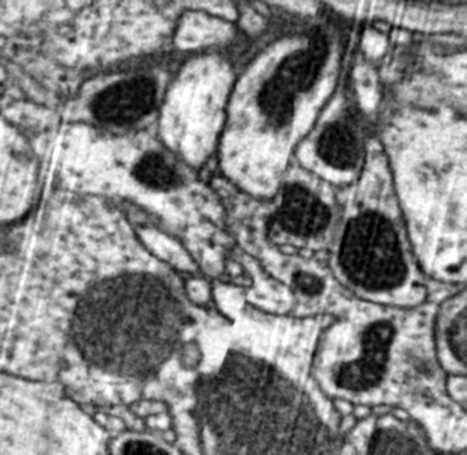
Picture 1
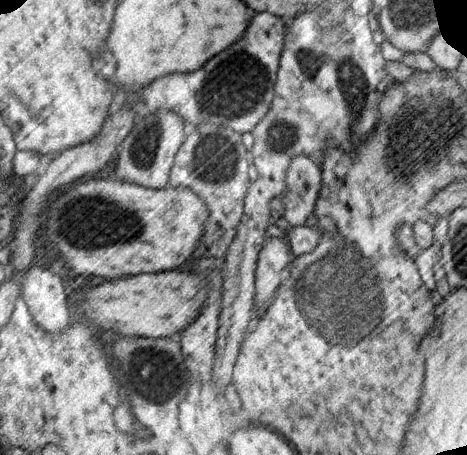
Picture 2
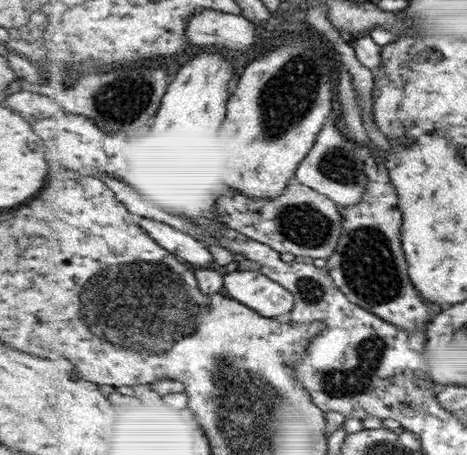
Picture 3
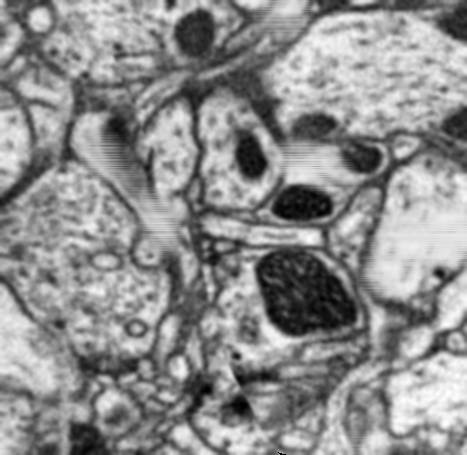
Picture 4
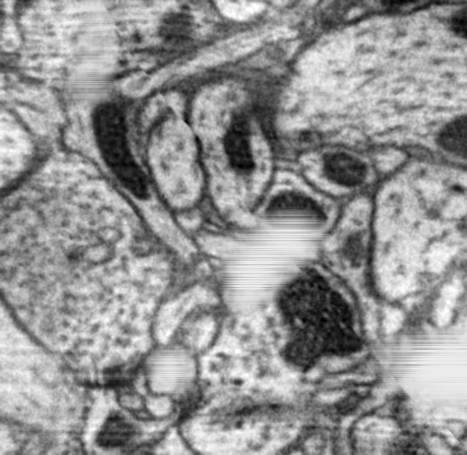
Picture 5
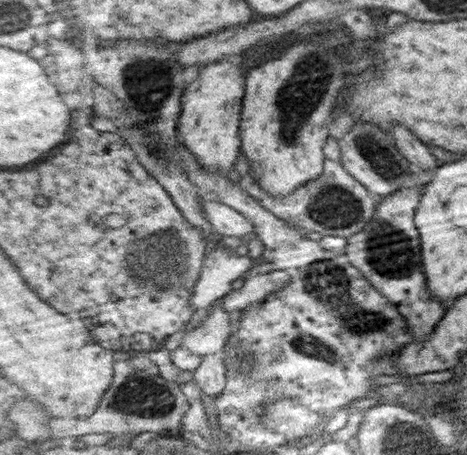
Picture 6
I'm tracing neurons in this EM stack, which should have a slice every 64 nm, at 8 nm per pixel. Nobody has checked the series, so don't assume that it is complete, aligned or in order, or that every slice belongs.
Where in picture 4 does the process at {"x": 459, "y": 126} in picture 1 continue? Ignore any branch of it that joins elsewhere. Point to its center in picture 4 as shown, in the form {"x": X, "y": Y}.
{"x": 433, "y": 203}

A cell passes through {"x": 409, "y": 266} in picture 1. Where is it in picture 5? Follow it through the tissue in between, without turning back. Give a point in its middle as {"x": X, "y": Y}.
{"x": 347, "y": 250}

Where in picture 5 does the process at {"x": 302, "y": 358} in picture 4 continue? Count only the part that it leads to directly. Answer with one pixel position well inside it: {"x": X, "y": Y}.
{"x": 363, "y": 375}

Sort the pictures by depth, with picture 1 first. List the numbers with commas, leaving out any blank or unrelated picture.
1, 3, 2, 6, 5, 4

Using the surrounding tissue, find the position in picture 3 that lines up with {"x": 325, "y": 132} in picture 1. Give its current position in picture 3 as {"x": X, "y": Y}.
{"x": 324, "y": 149}

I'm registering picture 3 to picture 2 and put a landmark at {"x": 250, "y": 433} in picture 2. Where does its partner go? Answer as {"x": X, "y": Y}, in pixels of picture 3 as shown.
{"x": 38, "y": 173}

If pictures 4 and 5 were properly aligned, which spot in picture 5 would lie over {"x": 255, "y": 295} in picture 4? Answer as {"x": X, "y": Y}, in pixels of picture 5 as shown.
{"x": 270, "y": 326}

